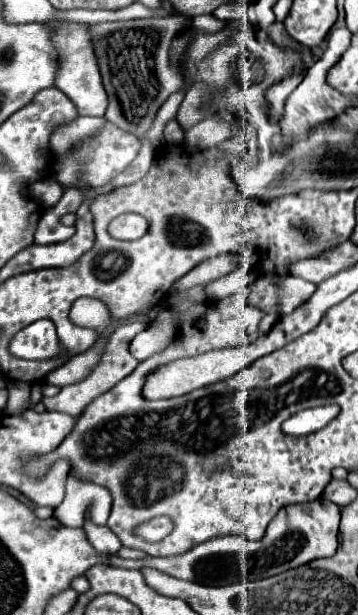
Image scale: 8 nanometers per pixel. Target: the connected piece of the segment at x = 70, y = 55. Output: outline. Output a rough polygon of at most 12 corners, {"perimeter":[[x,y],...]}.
{"perimeter":[[56,28],[56,88],[82,116],[104,116],[108,96],[86,28]]}

